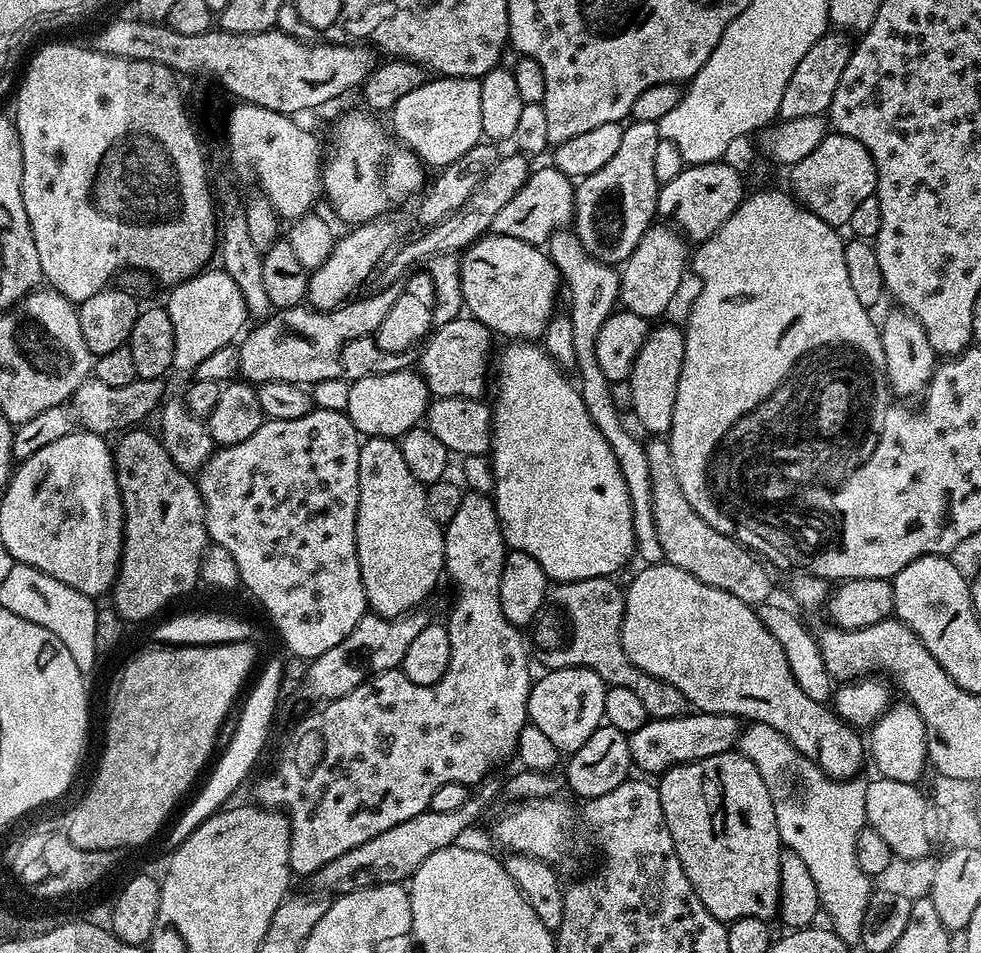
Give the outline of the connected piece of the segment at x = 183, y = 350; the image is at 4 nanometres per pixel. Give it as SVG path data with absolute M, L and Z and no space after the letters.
M201 270L189 280L181 280L169 291L172 293L166 307L170 323L174 325L172 368L175 371L195 373L200 363L214 354L214 350L222 350L222 346L233 343L245 331L244 323L250 320L242 290L238 290L234 278L223 270L208 271Z

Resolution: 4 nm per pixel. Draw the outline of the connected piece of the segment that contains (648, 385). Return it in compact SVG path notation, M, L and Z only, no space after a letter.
M657 323L649 331L648 336L642 342L638 354L634 358L632 372L627 378L630 386L630 398L632 399L631 415L636 415L636 420L645 428L648 434L666 434L672 425L674 418L674 398L678 398L678 378L682 378L682 358L684 357L684 333L672 324Z

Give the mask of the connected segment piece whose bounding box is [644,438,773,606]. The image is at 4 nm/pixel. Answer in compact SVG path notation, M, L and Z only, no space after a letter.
M649 439L644 449L650 462L654 526L658 530L658 542L662 545L665 561L678 566L678 570L686 570L686 574L698 578L698 582L714 586L714 590L726 590L726 594L734 594L734 598L742 602L753 606L769 603L773 599L769 565L741 541L740 545L735 535L714 530L714 526L702 522L702 518L694 514L694 506L690 506L690 502L686 502L686 494L682 494L678 474L674 474L674 457L670 454L667 439Z

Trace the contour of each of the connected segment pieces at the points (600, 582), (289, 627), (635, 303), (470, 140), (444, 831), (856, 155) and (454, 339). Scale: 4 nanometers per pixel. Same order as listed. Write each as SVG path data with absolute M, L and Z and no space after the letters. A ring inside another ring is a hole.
M607 576L598 578L586 578L585 580L575 580L565 584L553 583L548 590L548 597L544 599L544 605L538 610L536 619L530 625L530 648L545 665L545 669L554 668L593 668L593 670L603 678L605 685L613 688L625 688L634 690L638 698L642 698L642 706L646 706L649 717L654 720L662 718L678 718L689 711L690 705L686 694L670 682L654 678L642 670L638 670L628 660L628 655L624 653L624 646L620 640L620 631L624 621L624 593L625 589L615 584L615 579Z
M313 407L310 414L306 414L302 418L290 418L289 420L269 420L265 419L262 426L258 426L258 430L254 430L254 434L250 434L250 438L246 438L246 442L238 442L237 444L226 444L217 447L213 451L210 459L205 462L198 473L198 487L200 497L204 503L204 525L208 531L208 539L213 544L222 546L222 550L234 558L240 575L240 584L268 611L268 616L272 619L272 624L276 627L276 632L280 635L280 640L293 652L296 656L301 656L304 662L317 660L322 654L326 654L326 650L330 650L333 646L338 646L338 642L342 642L342 638L346 638L346 634L350 634L350 630L354 630L358 626L358 622L363 618L365 612L369 611L368 599L366 598L366 590L362 586L362 570L358 566L358 550L356 549L356 515L358 514L358 454L360 453L360 445L362 443L362 433L354 426L354 422L348 416L347 411L335 412L334 410L326 410L325 408Z
M656 222L651 228L646 230L646 234L642 234L642 238L638 242L638 246L634 246L634 250L630 254L630 258L624 261L619 269L620 274L620 299L619 303L623 305L627 311L638 314L643 320L652 322L660 316L672 303L676 300L676 295L680 292L680 287L684 284L684 271L687 273L690 268L690 247L689 241L675 227L669 226L667 223Z
M440 76L430 78L418 90L402 94L390 113L391 131L396 138L434 170L454 163L484 136L482 126L482 86L470 76Z
M489 778L479 785L469 795L469 798L458 810L442 810L441 812L426 811L422 814L414 814L414 818L406 818L406 822L398 822L398 826L390 826L390 830L382 830L382 834L377 834L375 838L370 838L370 842L362 842L354 850L346 854L338 854L338 858L332 859L326 866L320 868L315 873L312 882L319 887L319 891L332 892L331 894L343 894L354 892L361 887L360 872L365 872L369 876L372 884L404 884L411 880L412 876L430 858L430 854L443 848L453 847L456 840L492 803L496 796L501 795L501 781L496 778Z
M833 131L822 138L802 162L791 165L792 188L790 192L805 208L808 208L822 222L833 226L847 226L850 214L864 199L876 195L876 167L874 158L858 142L841 132Z
M461 314L439 325L423 341L418 371L428 382L431 395L439 398L481 399L488 384L488 355L492 352L493 333L471 315ZM424 348L424 349L423 349Z

